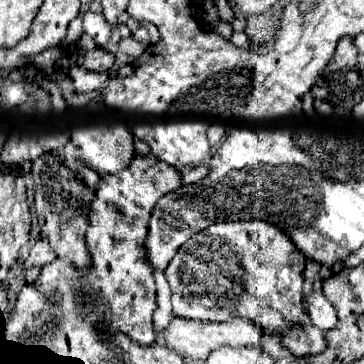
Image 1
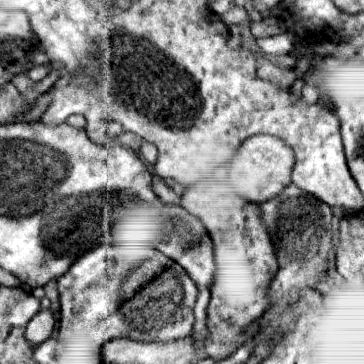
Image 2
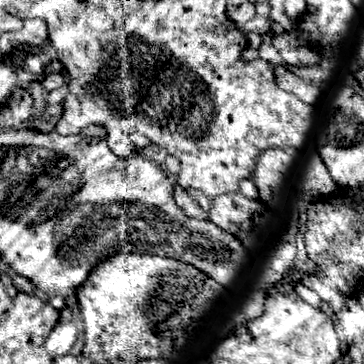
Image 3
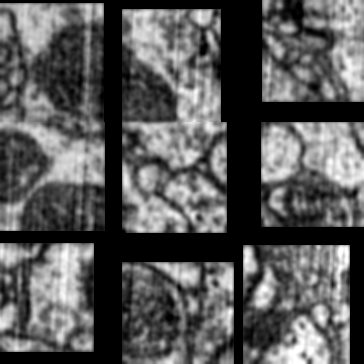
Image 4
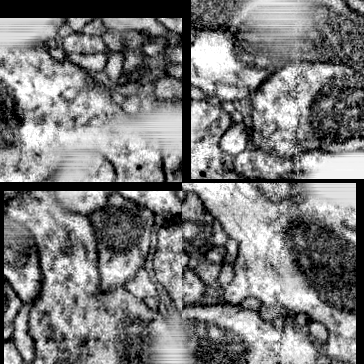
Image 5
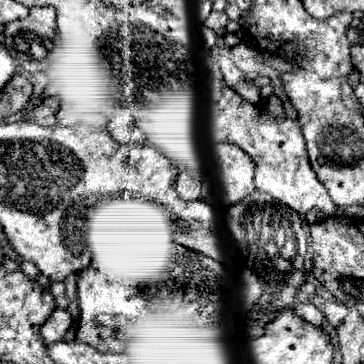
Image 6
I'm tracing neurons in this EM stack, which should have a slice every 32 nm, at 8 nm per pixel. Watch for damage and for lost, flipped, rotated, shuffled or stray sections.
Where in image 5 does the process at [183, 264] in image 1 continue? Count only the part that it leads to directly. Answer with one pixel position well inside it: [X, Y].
[304, 107]

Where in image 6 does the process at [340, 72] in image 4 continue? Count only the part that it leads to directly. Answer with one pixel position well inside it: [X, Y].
[346, 149]

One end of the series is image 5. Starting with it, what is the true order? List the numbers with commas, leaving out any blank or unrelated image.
5, 1, 2, 3, 6, 4

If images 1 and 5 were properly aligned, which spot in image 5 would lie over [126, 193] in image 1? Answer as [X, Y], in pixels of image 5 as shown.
[58, 228]

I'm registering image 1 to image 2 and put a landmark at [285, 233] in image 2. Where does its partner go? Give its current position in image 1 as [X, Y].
[78, 201]

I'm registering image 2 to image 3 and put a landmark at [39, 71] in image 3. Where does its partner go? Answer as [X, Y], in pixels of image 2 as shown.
[22, 63]

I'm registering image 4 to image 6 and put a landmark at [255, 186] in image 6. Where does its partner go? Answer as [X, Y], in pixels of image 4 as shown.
[304, 164]

